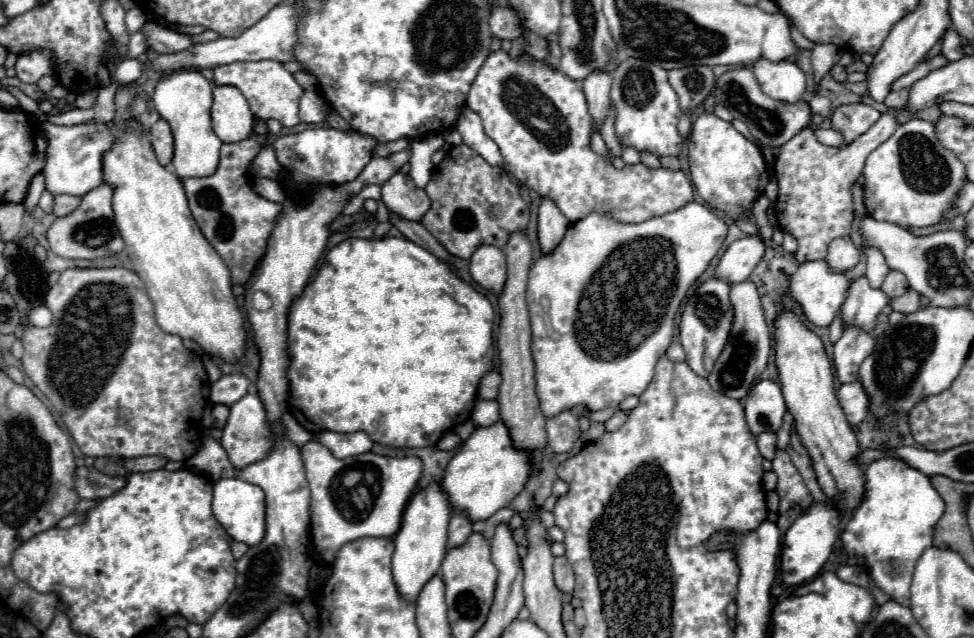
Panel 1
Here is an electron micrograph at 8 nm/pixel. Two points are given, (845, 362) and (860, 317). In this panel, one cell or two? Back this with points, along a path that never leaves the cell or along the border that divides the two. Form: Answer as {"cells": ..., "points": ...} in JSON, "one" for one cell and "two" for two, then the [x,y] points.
{"cells":"two","points":[[845,327],[856,327],[860,328],[861,331],[874,334]]}

